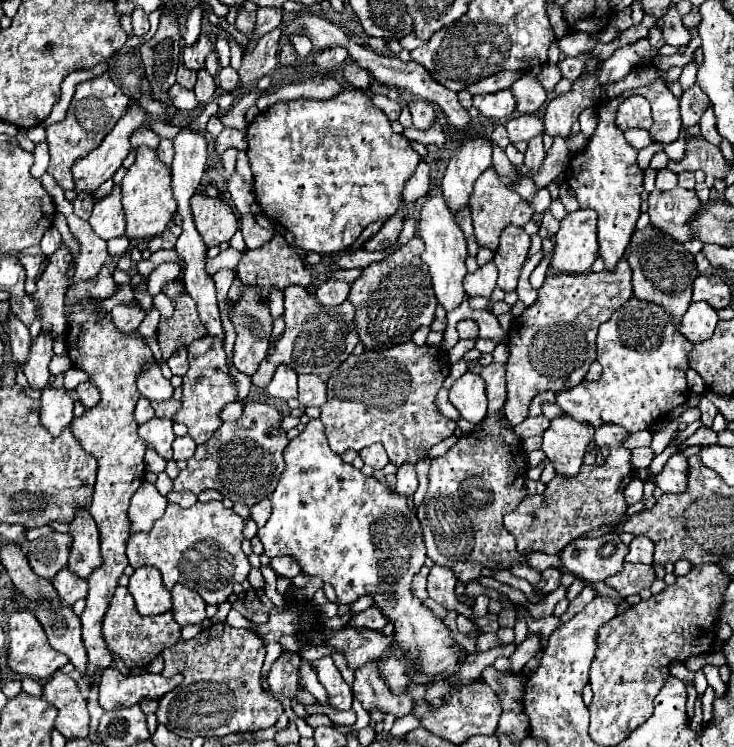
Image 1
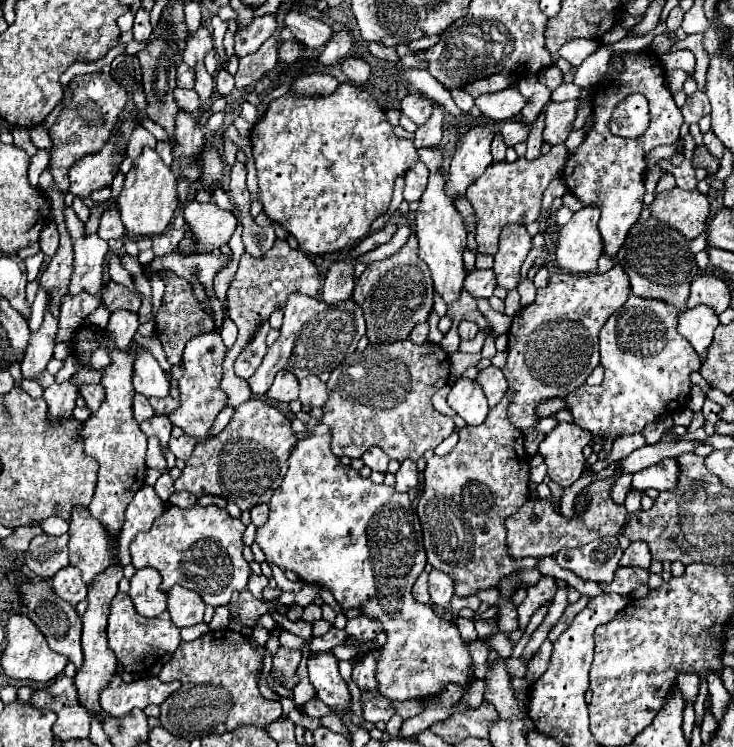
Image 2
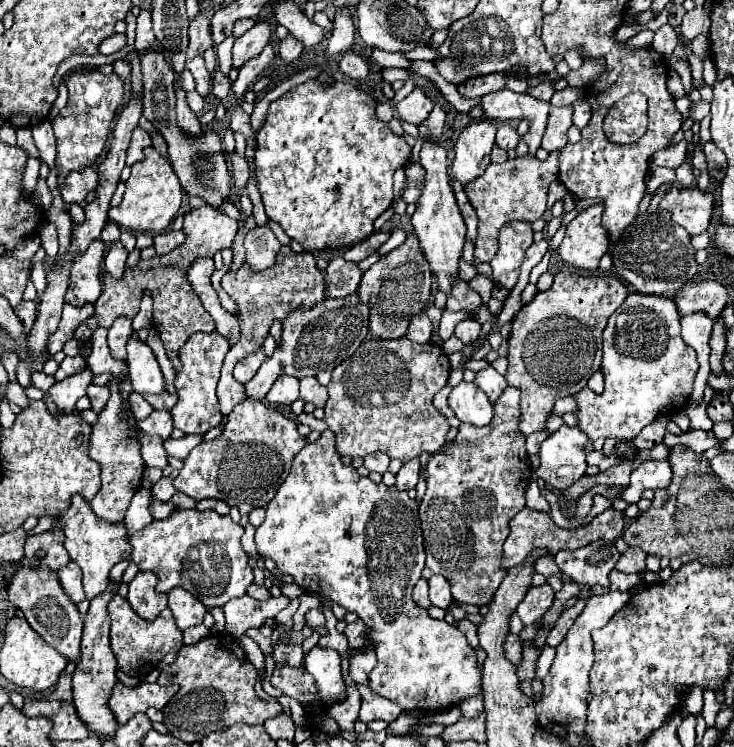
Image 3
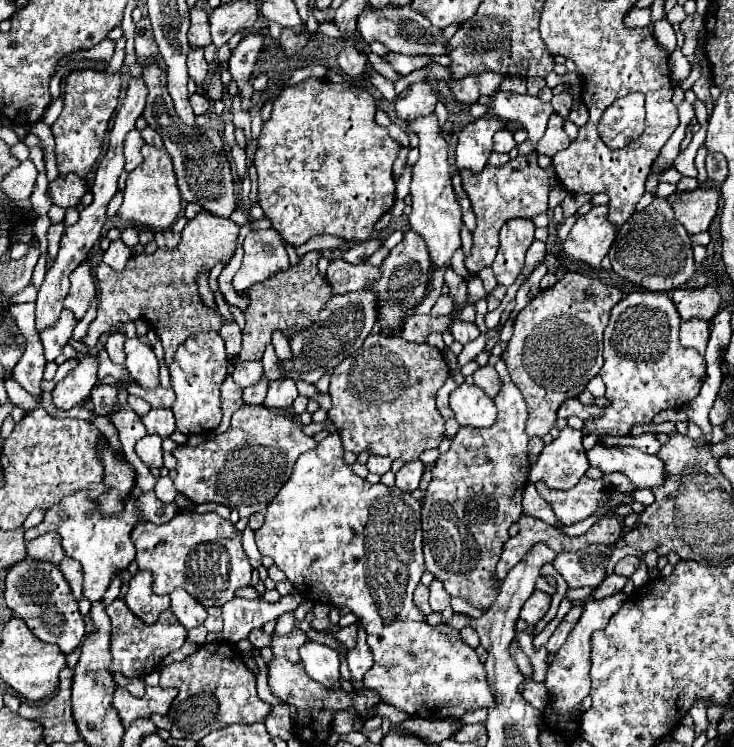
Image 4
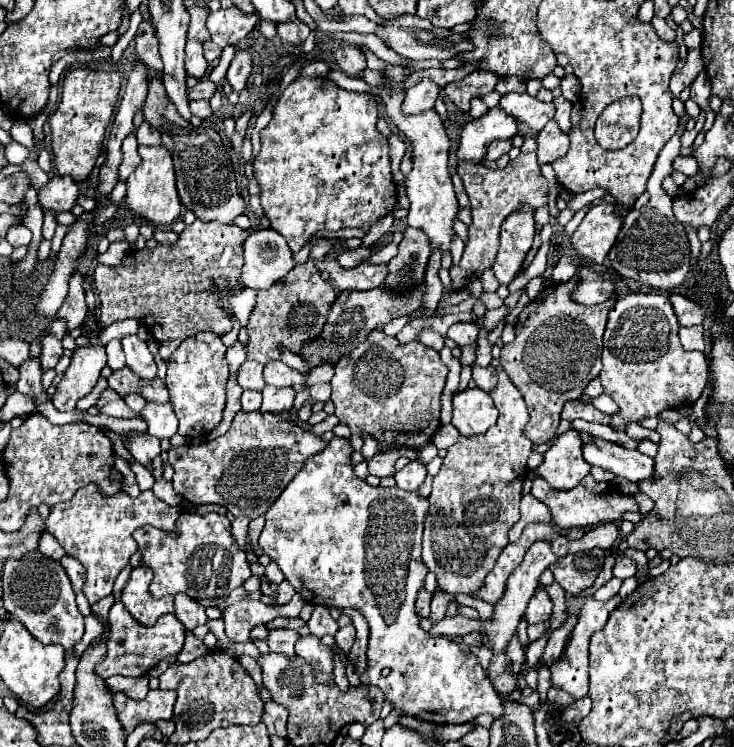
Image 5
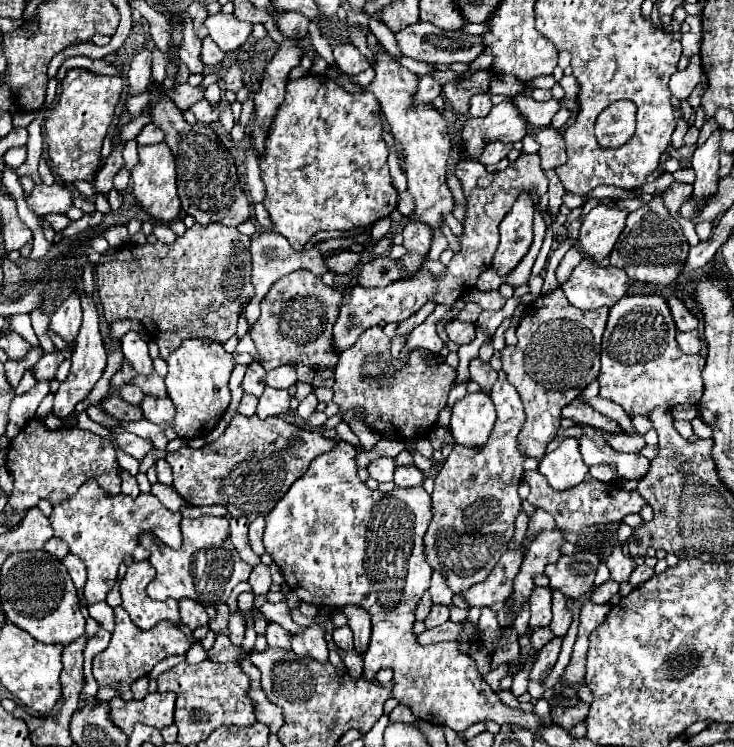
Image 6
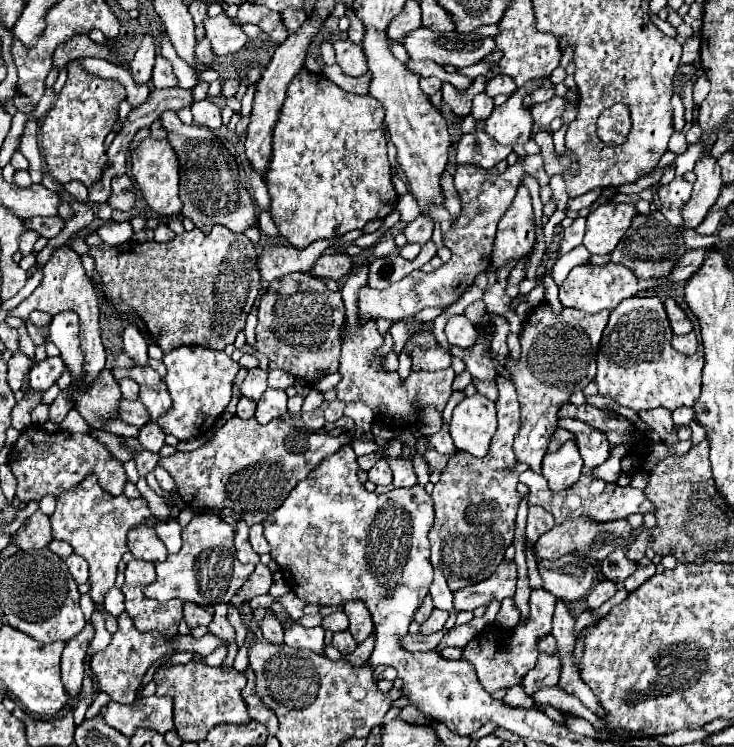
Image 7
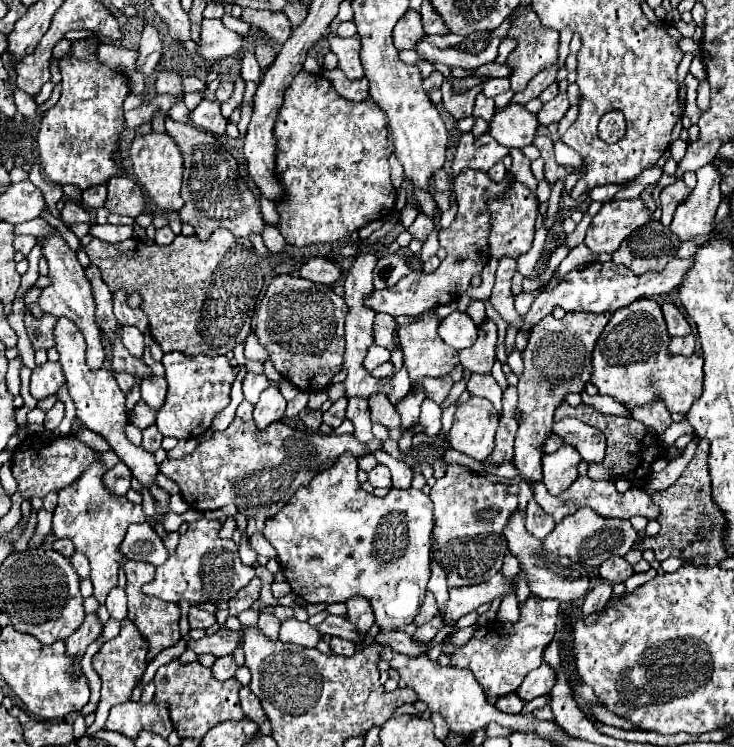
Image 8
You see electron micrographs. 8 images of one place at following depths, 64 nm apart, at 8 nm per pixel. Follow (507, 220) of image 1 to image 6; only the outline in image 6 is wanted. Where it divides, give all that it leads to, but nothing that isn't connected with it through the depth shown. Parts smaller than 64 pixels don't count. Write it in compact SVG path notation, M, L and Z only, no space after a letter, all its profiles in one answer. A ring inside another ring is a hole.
M520 154L506 170L488 172L476 160L460 160L454 172L460 178L464 196L468 200L468 212L464 220L464 234L460 236L462 250L452 258L446 268L446 274L440 278L430 278L430 272L418 272L408 280L394 282L386 288L350 288L350 294L344 294L344 302L338 312L338 320L334 322L332 346L336 354L354 346L356 340L366 332L366 328L378 326L380 322L402 322L410 318L414 312L422 308L426 300L434 300L436 304L454 304L464 292L476 286L478 276L492 266L494 252L498 248L498 226L504 216L510 212L520 194L528 194L530 198L540 198L548 192L548 180L544 170L540 168L538 154Z

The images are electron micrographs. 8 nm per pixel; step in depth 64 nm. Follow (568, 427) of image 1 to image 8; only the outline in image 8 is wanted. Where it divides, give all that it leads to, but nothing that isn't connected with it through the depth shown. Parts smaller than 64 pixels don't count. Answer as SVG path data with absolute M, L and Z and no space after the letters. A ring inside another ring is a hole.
M562 444L556 452L542 456L542 474L544 484L552 496L558 496L578 478L578 464L582 458L578 450L570 444Z

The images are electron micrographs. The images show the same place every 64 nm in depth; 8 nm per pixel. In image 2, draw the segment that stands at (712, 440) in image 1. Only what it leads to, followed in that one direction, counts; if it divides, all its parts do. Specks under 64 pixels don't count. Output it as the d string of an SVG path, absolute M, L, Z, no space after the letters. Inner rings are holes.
M678 440L678 442L660 442L660 444L646 444L638 450L634 450L630 456L622 460L622 472L638 472L642 468L648 468L652 464L658 464L660 460L668 456L680 456L684 452L692 452L699 444L692 440Z

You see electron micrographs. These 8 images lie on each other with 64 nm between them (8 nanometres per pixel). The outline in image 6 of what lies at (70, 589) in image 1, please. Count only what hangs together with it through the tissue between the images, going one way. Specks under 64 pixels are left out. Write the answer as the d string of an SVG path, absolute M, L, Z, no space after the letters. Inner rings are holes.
M68 554L68 556L62 560L62 564L66 566L66 570L68 570L68 574L70 574L74 586L76 586L78 592L80 592L80 590L84 588L84 584L86 584L86 566L84 566L84 562L82 562L78 556Z

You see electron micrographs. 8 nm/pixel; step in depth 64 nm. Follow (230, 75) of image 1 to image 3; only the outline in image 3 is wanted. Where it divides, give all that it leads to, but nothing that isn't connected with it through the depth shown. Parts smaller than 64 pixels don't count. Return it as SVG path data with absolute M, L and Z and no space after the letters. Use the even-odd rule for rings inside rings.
M216 70L214 74L212 74L212 80L214 80L214 84L212 84L212 94L216 96L216 98L226 98L228 96L228 92L230 92L230 88L232 88L232 82L230 82L230 78L226 76L226 74L222 74L220 70Z

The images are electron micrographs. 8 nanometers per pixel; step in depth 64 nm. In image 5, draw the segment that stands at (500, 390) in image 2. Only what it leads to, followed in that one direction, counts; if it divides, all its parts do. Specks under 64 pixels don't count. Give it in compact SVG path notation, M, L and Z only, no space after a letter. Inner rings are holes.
M474 364L474 366L472 366L472 378L474 378L476 386L478 386L480 390L484 390L484 392L492 392L492 390L496 388L496 382L498 382L498 378L496 378L496 368L494 368L492 364L486 366L486 368Z

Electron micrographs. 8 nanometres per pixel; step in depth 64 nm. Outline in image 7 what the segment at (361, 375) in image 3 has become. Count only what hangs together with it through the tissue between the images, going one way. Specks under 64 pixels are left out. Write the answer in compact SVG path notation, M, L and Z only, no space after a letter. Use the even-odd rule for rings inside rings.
M368 322L362 328L352 330L350 336L342 342L342 356L340 356L340 376L342 380L336 386L336 398L344 404L350 402L364 402L374 410L374 420L384 422L396 428L414 428L422 424L422 408L434 406L438 412L444 410L450 398L450 386L456 378L452 368L438 370L438 372L416 372L412 370L406 380L400 378L398 372L384 370L384 358L378 356L378 348L384 344L384 336L378 332L376 322Z

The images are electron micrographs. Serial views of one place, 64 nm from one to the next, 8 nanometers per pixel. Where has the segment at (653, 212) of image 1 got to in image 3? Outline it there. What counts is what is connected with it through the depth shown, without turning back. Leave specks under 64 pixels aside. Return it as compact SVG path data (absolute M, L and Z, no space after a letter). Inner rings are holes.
M672 188L662 196L658 210L670 212L676 224L686 228L690 236L696 236L708 228L708 222L714 210L714 198L712 194L702 192L698 188L692 188L692 190Z

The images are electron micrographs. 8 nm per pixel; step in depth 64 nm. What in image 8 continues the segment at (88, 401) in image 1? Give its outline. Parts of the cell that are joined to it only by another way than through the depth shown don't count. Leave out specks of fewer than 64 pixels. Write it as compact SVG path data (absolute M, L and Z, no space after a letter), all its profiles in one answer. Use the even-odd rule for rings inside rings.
M142 400L128 412L128 424L138 426L140 430L154 424L154 420L156 420L156 412L152 408L148 408L148 404Z

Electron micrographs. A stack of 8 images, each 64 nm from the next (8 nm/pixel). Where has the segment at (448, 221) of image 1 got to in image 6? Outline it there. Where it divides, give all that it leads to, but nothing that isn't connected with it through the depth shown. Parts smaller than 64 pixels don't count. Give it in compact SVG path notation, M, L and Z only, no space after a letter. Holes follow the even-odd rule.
M378 48L374 56L376 56L376 66L374 66L376 78L368 86L368 92L372 92L382 104L382 112L386 116L388 128L400 144L402 168L408 178L408 192L416 202L416 208L408 216L408 220L424 222L432 230L440 230L444 226L444 214L454 212L454 198L446 184L446 160L450 154L450 136L446 132L446 122L434 106L426 106L426 104L410 106L412 94L416 92L418 86L414 72L394 62L392 56L382 48Z

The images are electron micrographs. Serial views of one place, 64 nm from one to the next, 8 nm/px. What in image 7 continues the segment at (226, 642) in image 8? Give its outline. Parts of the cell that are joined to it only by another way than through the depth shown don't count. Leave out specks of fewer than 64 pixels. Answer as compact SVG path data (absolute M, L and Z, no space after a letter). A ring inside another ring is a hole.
M122 612L118 616L118 632L112 636L112 642L108 644L106 650L96 652L92 656L92 672L98 678L98 688L102 692L108 692L112 696L112 700L116 702L124 702L124 704L132 704L136 700L136 688L142 684L144 674L148 672L148 668L158 662L160 658L164 658L168 652L198 652L202 656L208 656L210 652L214 652L220 646L220 638L214 634L206 634L200 640L194 636L174 636L170 640L166 640L166 636L162 636L162 632L138 632L130 620L130 616L126 612Z

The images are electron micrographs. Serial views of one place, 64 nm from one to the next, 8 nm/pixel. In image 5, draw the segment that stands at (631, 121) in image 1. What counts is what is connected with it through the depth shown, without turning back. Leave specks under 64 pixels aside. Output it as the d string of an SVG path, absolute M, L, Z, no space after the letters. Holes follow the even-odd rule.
M638 96L622 98L610 104L596 122L596 140L606 150L620 150L628 146L640 128L642 102Z

